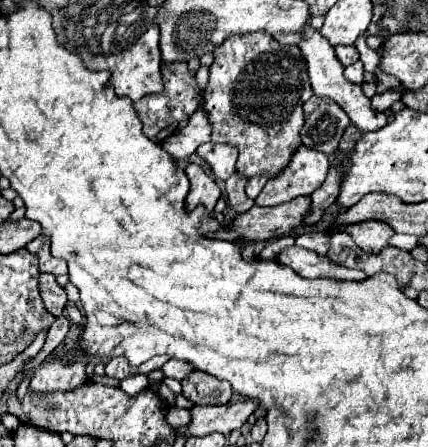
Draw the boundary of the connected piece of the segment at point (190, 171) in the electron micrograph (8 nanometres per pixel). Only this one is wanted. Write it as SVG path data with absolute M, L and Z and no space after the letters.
M189 164L185 168L185 174L187 174L189 182L191 182L191 190L189 190L187 198L185 198L187 212L195 210L197 206L205 206L211 212L213 206L217 204L219 196L221 196L221 190L215 184L215 180L211 176L207 176L197 164Z

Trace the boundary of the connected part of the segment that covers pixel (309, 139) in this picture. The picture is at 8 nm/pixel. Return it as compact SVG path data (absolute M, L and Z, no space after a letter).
M311 98L305 106L305 124L301 128L303 146L333 154L339 146L339 140L349 126L347 114L333 100Z

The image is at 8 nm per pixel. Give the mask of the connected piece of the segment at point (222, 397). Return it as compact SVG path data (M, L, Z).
M193 372L183 382L183 396L193 404L227 404L233 390L229 382L217 380L207 372Z

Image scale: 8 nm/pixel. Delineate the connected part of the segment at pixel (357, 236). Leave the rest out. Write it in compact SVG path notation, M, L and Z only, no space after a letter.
M367 220L367 222L357 222L355 226L337 226L333 232L347 232L353 236L355 244L361 250L367 250L371 254L381 252L387 246L387 240L395 234L391 226L379 220Z

